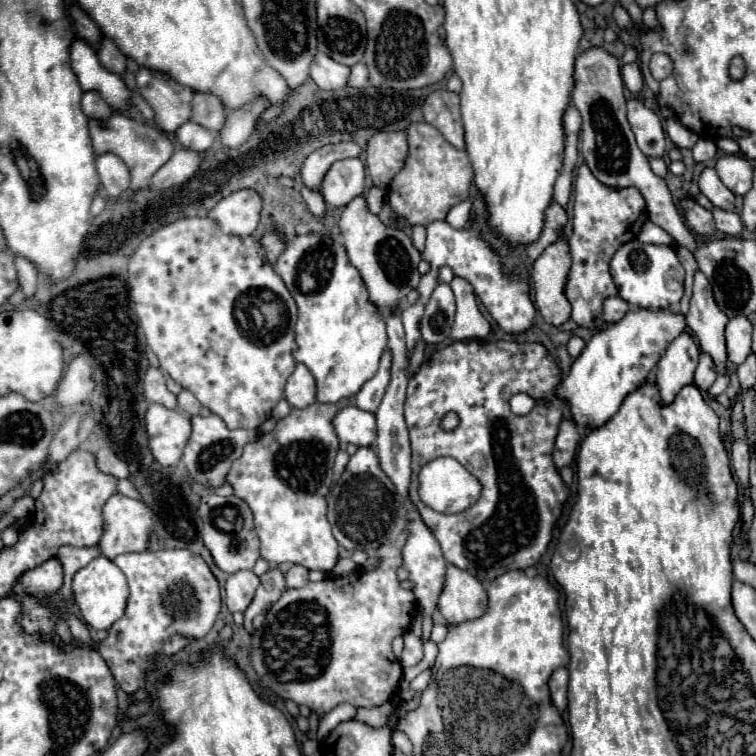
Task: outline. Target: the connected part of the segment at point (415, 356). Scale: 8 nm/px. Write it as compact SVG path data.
M419 339L413 347L413 353L411 353L411 375L417 371L417 367L423 363L423 357L425 357L425 347L427 343L423 339Z

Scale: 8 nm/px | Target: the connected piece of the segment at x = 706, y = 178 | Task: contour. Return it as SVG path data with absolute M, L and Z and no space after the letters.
M705 167L699 175L699 189L701 193L715 205L721 209L731 211L733 203L735 203L735 195L721 183L721 179L717 177L717 171L713 167Z

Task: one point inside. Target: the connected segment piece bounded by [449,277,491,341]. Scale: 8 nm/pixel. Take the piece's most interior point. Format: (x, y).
(469, 323)

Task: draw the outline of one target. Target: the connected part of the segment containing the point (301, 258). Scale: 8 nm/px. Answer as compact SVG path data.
M297 235L287 241L287 249L277 261L275 271L283 279L285 287L291 291L299 315L297 315L297 349L293 351L295 361L303 363L317 383L317 401L319 403L339 403L345 397L355 395L361 385L377 373L377 363L387 345L385 335L385 319L377 315L377 307L369 303L369 295L365 295L365 285L361 283L361 275L357 275L355 267L349 267L345 259L345 249L329 237L323 235Z

